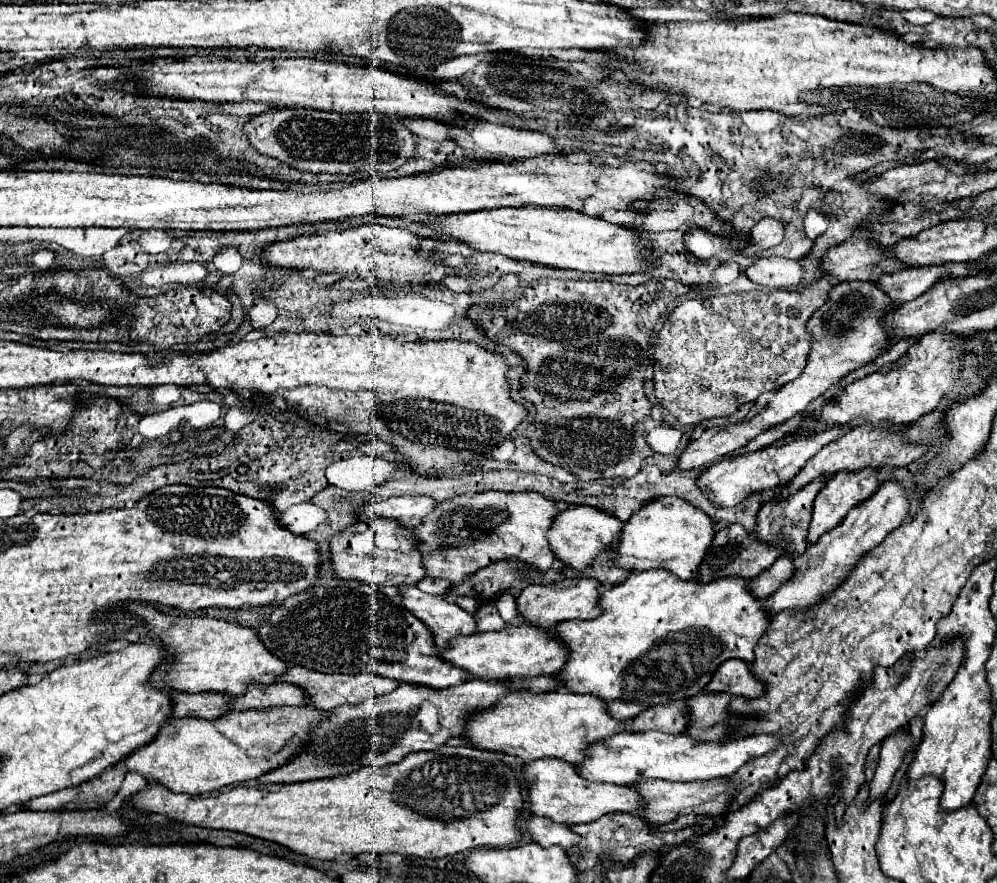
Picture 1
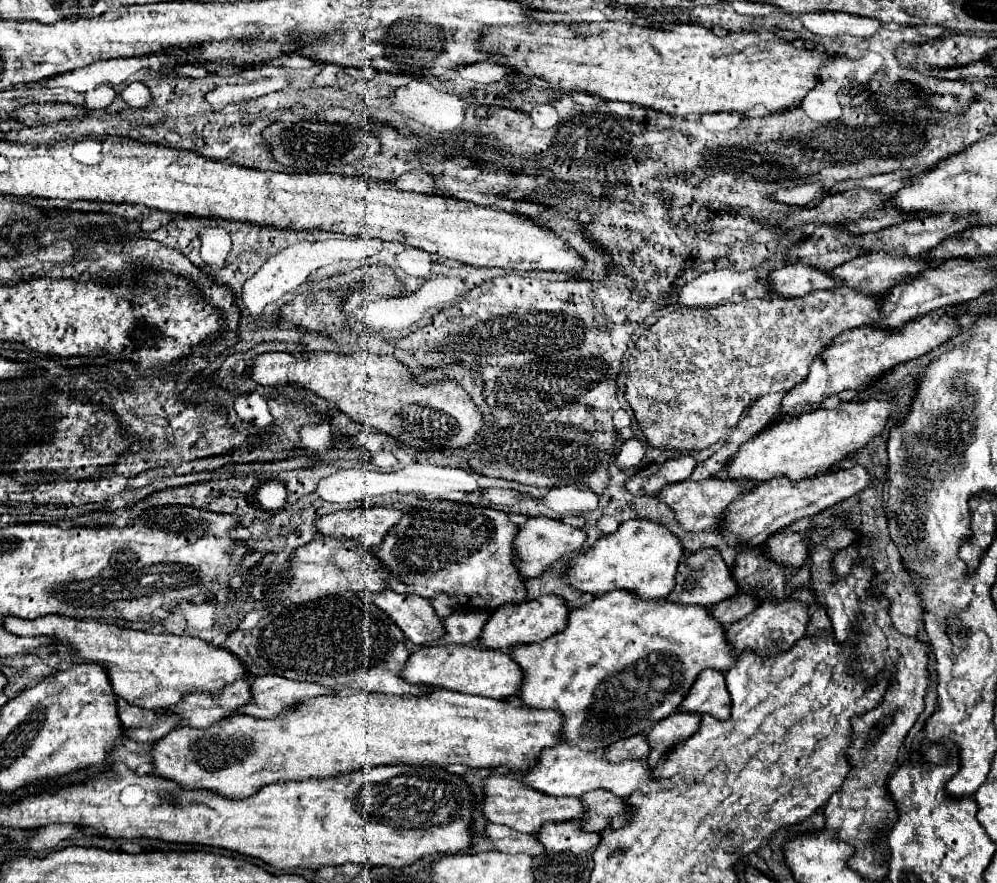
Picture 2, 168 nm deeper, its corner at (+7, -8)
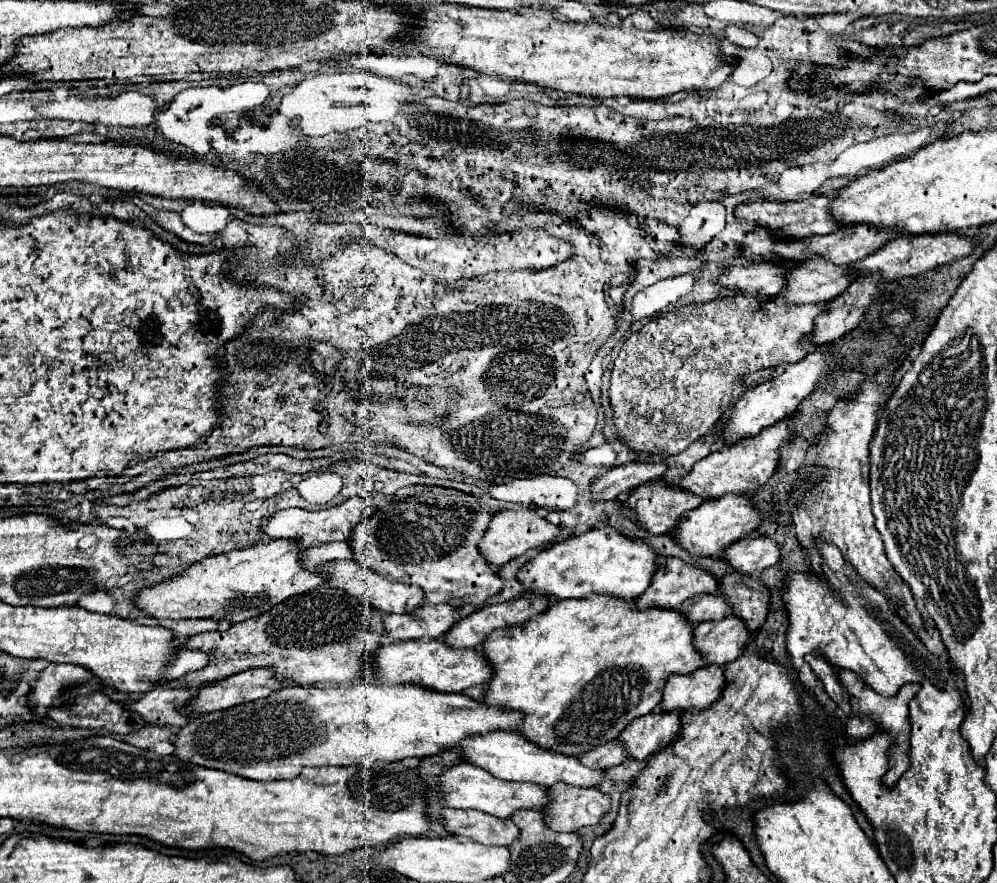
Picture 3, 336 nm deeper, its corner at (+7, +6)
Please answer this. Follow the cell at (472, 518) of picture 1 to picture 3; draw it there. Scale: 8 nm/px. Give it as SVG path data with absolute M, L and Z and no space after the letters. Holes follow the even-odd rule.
M409 485L395 493L389 511L365 517L349 545L355 561L365 569L375 569L375 573L383 573L395 581L419 585L425 591L425 603L477 607L503 589L503 579L493 573L491 563L479 549L491 519L493 513L487 505L477 505L475 497L461 491Z

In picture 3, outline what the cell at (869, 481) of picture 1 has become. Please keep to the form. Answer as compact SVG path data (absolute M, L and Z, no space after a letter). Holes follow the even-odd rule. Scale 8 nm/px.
M743 537L721 555L731 569L745 575L759 575L763 569L781 561L781 549L771 537Z

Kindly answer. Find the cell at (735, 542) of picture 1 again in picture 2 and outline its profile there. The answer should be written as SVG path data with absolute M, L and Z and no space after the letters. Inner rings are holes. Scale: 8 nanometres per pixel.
M705 549L705 551L683 555L683 561L677 567L675 583L677 585L667 595L667 601L681 603L681 605L709 607L709 605L715 605L715 603L719 603L723 599L729 599L731 595L735 595L739 591L737 583L733 581L733 575L731 575L729 567L725 565L725 561L721 559L721 555L715 549Z

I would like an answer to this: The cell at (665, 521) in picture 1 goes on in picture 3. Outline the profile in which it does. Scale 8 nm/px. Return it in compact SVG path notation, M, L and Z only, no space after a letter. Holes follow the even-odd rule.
M603 525L543 549L519 569L517 579L531 591L541 591L557 599L579 599L587 597L589 593L637 599L647 589L647 585L651 585L651 577L659 569L657 559L657 551L641 537L627 537L613 527Z

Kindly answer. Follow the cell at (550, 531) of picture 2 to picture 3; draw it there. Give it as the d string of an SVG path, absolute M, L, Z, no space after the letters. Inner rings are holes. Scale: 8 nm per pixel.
M525 505L515 507L515 509L501 509L499 513L493 515L491 529L487 529L487 537L483 539L481 549L483 553L487 553L487 561L491 561L491 565L501 567L533 547L543 547L555 541L559 531L561 531L561 525L553 525L551 521L539 517L535 509L529 509Z

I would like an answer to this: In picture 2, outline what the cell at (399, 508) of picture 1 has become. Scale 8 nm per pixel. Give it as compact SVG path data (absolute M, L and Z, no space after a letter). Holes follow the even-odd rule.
M357 507L349 511L337 511L315 521L317 533L325 537L355 539L365 551L375 551L387 531L399 523L401 511L385 507Z

